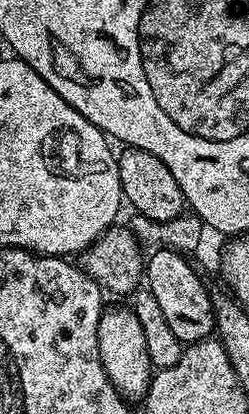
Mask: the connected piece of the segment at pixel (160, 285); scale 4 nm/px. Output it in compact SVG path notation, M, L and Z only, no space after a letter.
M156 249L152 258L148 257L145 262L145 286L157 296L157 305L161 308L161 313L165 316L165 324L185 344L192 342L202 342L205 338L212 337L215 330L215 312L211 303L212 291L207 288L206 284L199 279L199 274L186 262L184 255L178 250Z

